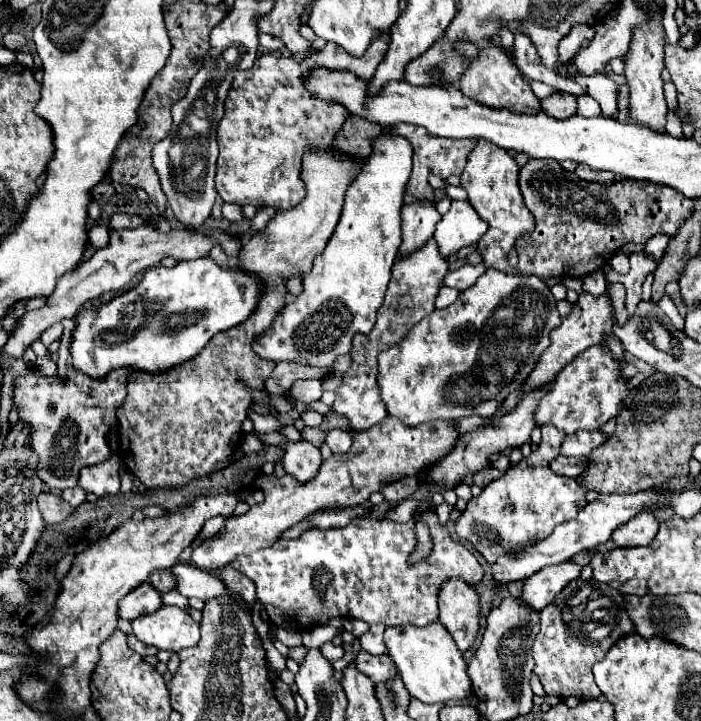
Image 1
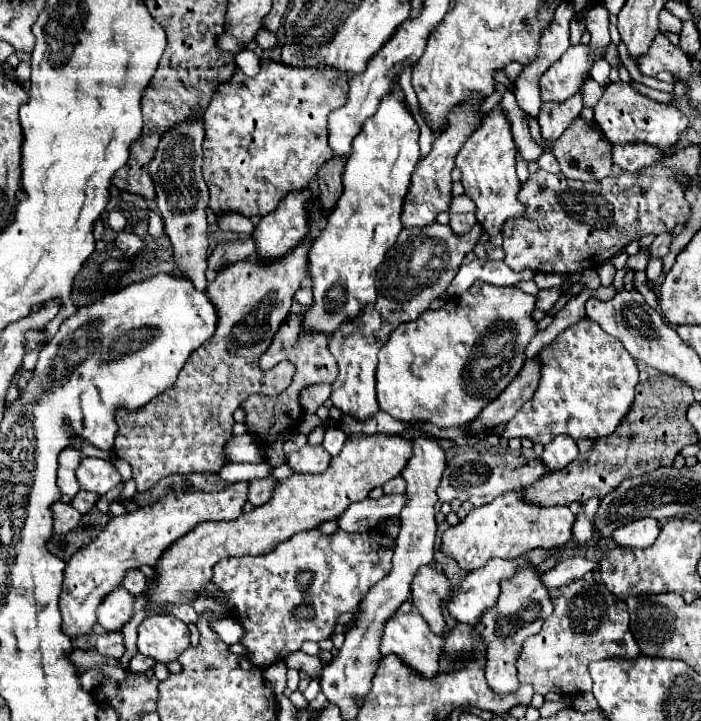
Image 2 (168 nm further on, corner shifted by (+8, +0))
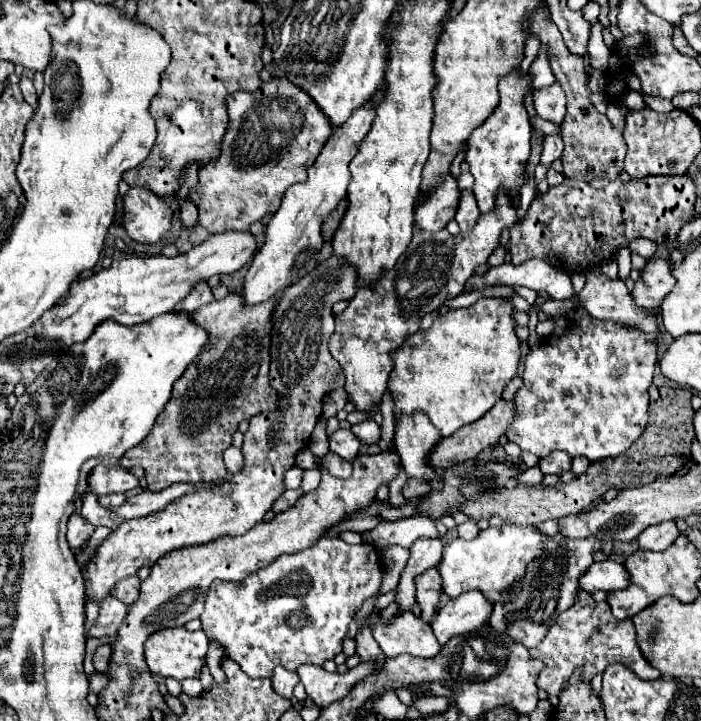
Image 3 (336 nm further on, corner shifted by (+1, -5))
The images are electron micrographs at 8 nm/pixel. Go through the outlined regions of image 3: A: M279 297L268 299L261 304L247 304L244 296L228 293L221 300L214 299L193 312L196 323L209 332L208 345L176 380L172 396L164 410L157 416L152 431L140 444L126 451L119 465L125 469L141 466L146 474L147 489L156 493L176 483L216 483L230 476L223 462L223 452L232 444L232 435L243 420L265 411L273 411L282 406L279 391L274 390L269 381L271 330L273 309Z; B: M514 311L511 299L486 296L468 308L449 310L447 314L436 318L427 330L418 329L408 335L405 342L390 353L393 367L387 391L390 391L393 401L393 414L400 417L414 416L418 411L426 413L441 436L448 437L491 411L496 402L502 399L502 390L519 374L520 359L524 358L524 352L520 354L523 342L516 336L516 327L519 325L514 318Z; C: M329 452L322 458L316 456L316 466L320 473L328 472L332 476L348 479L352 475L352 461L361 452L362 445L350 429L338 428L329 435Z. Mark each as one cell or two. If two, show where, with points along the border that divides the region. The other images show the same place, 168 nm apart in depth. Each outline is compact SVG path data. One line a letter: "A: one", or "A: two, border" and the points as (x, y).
A: one
B: one
C: two, border (329, 451), (333, 451), (341, 458), (348, 459), (351, 462)

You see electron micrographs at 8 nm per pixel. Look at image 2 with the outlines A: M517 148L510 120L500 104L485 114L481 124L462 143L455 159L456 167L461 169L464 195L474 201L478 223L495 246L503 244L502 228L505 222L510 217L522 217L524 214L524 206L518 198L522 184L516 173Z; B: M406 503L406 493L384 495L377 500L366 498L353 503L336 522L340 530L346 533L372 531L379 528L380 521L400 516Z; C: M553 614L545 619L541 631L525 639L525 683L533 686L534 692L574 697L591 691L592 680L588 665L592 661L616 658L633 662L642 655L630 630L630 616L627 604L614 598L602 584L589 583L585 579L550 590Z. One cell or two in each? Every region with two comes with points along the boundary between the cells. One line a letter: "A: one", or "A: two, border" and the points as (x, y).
A: one
B: one
C: one

